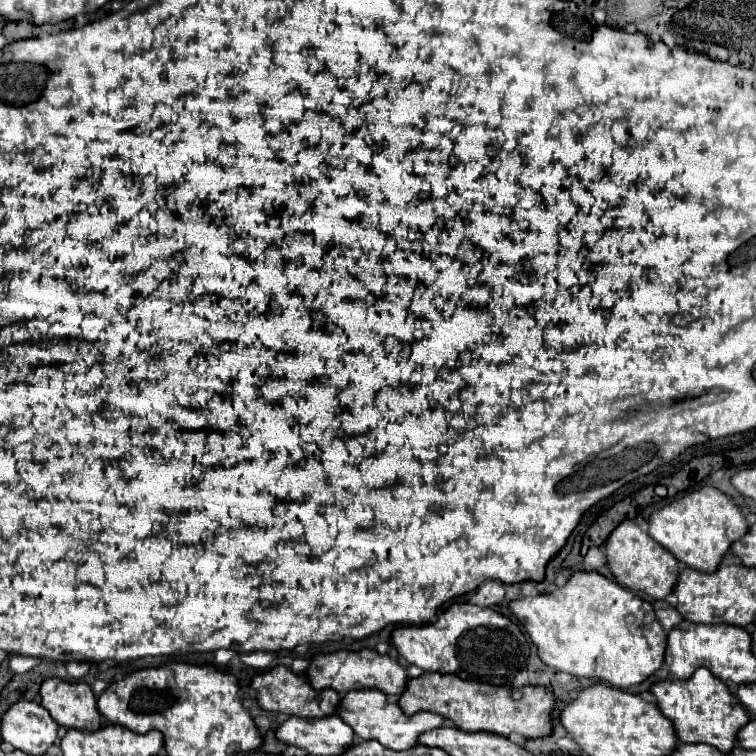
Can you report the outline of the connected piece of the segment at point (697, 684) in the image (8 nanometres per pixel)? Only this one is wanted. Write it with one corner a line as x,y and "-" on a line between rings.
697,668
689,680
661,680
655,682
649,692
657,698
657,708
665,718
673,722
677,740
685,744
705,742
721,752
729,752
735,746
739,728
749,720
749,714
731,694
729,686
717,680
707,668

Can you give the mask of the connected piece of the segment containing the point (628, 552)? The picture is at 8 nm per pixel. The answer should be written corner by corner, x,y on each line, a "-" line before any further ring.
623,520
603,546
607,566
621,586
627,586
633,592
645,592
655,600
663,600
667,594
671,594
679,576
679,562
671,552
667,552
649,534
645,534
633,520

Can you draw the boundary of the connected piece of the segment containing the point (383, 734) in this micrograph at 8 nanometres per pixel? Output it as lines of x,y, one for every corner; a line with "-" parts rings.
375,688
347,692
341,698
341,702
337,704
335,714
353,728
355,736
359,736
361,740
377,740
389,750
407,750
409,746
417,744
417,736
421,732
443,724
443,718
433,712
417,712
413,716
405,716
395,700
387,698
387,694
383,694
381,690
375,690

